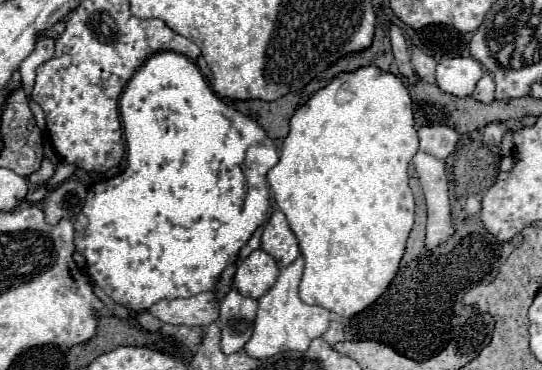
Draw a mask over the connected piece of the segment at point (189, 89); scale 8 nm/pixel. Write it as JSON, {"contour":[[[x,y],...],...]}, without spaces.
{"contour":[[[175,51],[155,53],[137,69],[119,99],[119,113],[127,139],[127,169],[101,183],[99,191],[97,185],[89,189],[81,209],[87,225],[81,233],[77,217],[75,247],[85,253],[89,277],[113,301],[131,309],[145,329],[159,331],[161,321],[149,313],[149,307],[161,299],[213,291],[223,269],[237,259],[241,247],[265,221],[271,199],[265,175],[277,165],[279,155],[263,127],[225,105],[201,77],[199,67]]]}

